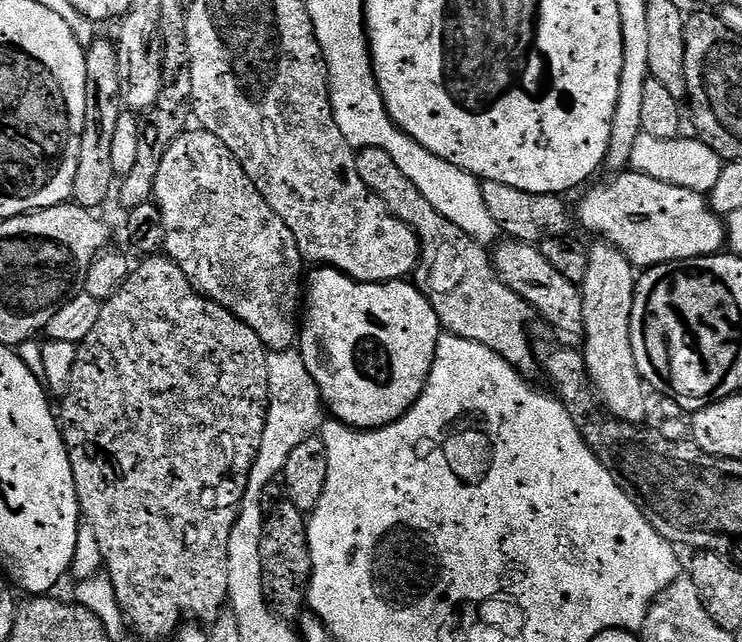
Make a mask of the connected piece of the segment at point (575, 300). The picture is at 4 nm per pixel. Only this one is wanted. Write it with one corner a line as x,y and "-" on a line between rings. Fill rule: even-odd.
511,238
505,244
497,243
494,248
494,267
496,273
514,290
516,294
531,306
533,313
538,314
548,324
553,324
560,332
583,333
584,315
582,314
582,291
570,278
558,274
546,258
542,258
535,243
520,243
-
500,244
500,245
499,245

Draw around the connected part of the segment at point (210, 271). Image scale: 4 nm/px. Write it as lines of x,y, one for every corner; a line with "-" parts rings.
199,126
185,130
170,150
166,150
152,194
162,214
162,226
166,226
163,251
186,274
193,288
246,322
269,353
295,349
302,331
302,281
306,276
306,262
300,257
290,226
270,210
266,198
258,194
246,170
242,170
223,142

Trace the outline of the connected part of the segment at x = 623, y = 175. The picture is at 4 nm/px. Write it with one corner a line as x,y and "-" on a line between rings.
631,170
621,171
619,174
613,176
616,176
613,180
608,180
605,184
598,185
597,188
589,187
587,189
589,192
580,200
580,224
586,231
593,232
596,238
603,238
607,243
613,244
613,246
632,263
633,268
637,270
647,270
659,264
669,264
670,262
678,262
679,260
693,260
699,256
714,256
725,247
725,221
716,215
711,203
706,199
705,193
686,190
682,186
670,186
670,182
658,182
658,178
650,178
646,174

